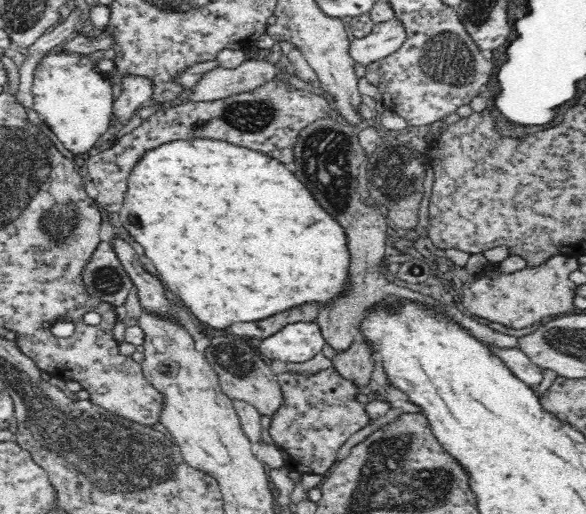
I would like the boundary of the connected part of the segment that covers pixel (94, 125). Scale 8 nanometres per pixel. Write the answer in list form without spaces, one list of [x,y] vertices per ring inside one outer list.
[[[53,53],[38,64],[32,84],[34,110],[73,156],[88,153],[112,122],[111,84],[86,55]]]

